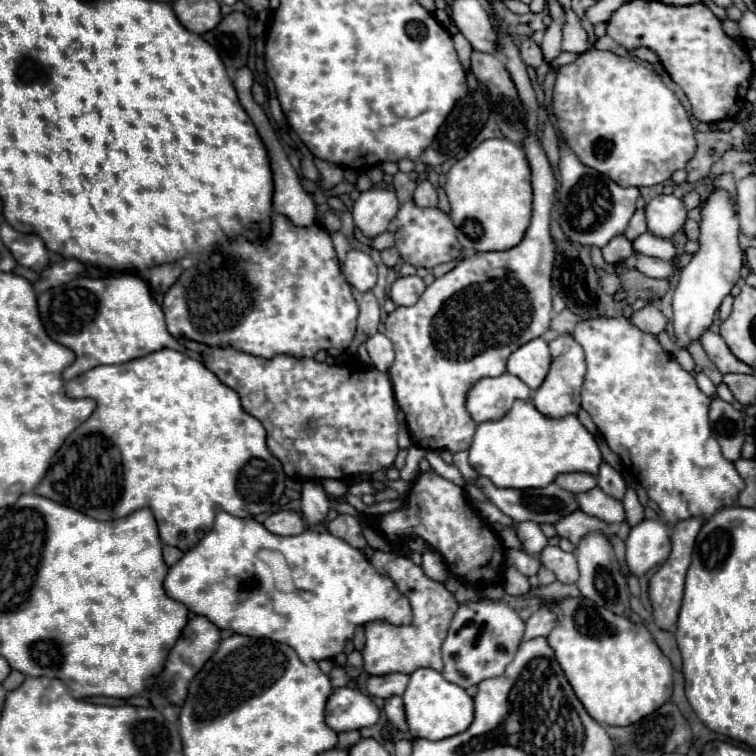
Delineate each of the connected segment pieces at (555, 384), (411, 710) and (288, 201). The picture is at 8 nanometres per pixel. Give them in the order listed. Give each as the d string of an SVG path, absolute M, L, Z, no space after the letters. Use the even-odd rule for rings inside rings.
M563 334L563 336L549 340L549 352L553 356L551 368L549 368L543 384L533 392L531 400L537 406L537 410L541 410L545 416L551 416L551 418L563 418L567 414L577 414L577 410L581 406L579 394L581 394L581 386L583 386L583 378L585 378L583 350L581 350L581 346L577 346L577 342L573 340L571 334Z
M419 668L411 674L411 680L403 694L403 702L405 702L409 734L413 738L443 740L459 732L465 732L473 722L473 698L467 694L465 688L447 682L441 676L441 672L433 668Z
M241 68L241 70L237 72L237 76L235 76L235 90L237 90L237 96L239 96L239 100L241 100L243 108L245 108L245 112L247 112L249 118L253 120L253 124L255 124L255 128L257 128L257 132L259 132L259 136L261 136L265 148L267 148L267 154L269 154L269 162L271 162L271 170L273 170L273 182L275 182L273 206L271 206L271 208L273 208L273 212L285 214L287 218L291 218L291 222L297 224L297 226L311 226L311 224L315 222L315 202L313 202L311 194L307 194L307 192L303 190L303 186L301 186L301 182L299 182L299 176L297 176L297 172L293 170L293 166L289 164L289 160L287 160L287 156L285 156L285 152L283 152L283 146L279 144L277 134L275 134L275 130L271 128L269 118L265 116L263 108L261 108L259 104L255 104L255 100L253 100L253 96L251 96L251 86L253 86L253 74L251 74L251 70L249 68Z

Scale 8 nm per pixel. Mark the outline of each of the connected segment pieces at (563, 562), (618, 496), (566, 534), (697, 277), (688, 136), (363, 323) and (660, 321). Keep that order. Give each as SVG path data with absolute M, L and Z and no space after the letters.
M545 546L545 550L541 552L541 564L549 568L551 572L555 572L559 582L573 584L579 580L579 568L577 568L575 554L563 552L559 546Z
M603 464L601 466L601 470L599 470L599 474L597 474L597 486L607 494L607 496L611 496L611 498L615 498L615 500L623 500L623 494L625 494L625 480L623 480L623 476L615 470L615 468L611 468L609 464Z
M575 510L573 514L561 518L561 522L555 522L553 524L555 530L557 530L557 536L561 538L567 538L571 540L573 544L579 544L579 540L593 532L593 530L599 530L599 532L605 532L607 534L607 528L605 528L605 522L599 520L599 518L593 518L593 516L587 516L585 512L581 510Z
M715 190L703 204L701 220L701 248L693 254L691 262L679 270L679 284L673 296L673 332L675 344L679 348L689 346L701 338L705 330L715 320L715 314L721 306L721 300L731 292L731 288L741 278L743 250L739 246L739 218L737 210L731 204L731 196L725 190Z
M591 48L567 66L561 66L553 84L553 116L557 130L567 142L569 150L581 164L605 174L619 186L655 186L671 178L675 170L685 168L687 160L695 154L695 130L679 98L669 90L663 80L637 60L621 58L613 52Z
M365 292L359 300L359 324L357 330L361 336L373 336L377 334L377 326L379 326L379 302L373 296L373 292Z
M647 304L645 308L637 310L631 314L631 322L643 330L643 332L649 332L649 334L659 334L661 330L665 330L667 326L667 318L663 316L661 308L655 306L655 304Z

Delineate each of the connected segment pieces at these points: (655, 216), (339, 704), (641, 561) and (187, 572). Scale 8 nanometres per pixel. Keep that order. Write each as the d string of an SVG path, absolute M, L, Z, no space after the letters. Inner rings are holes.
M669 194L655 196L647 206L645 206L645 216L647 216L647 230L657 236L657 238L671 238L675 232L679 232L687 220L687 210L683 206L683 200Z
M335 688L325 706L325 724L335 732L359 730L379 720L379 708L359 690Z
M643 520L631 528L625 546L625 562L635 576L643 576L657 564L663 564L671 552L669 526L661 520Z
M217 510L217 514L215 514L215 524L213 524L211 532L209 532L197 546L189 548L189 550L185 552L185 556L183 556L175 566L169 568L169 574L167 574L167 578L165 578L165 590L167 590L167 594L169 594L171 598L183 602L191 612L201 614L201 616L207 616L207 618L209 618L215 626L219 626L221 630L229 628L229 630L233 630L233 632L237 632L237 634L245 634L245 636L253 636L253 638L269 638L269 640L275 640L275 642L289 644L289 646L297 652L297 656L299 656L303 662L309 662L309 660L315 660L315 662L319 662L319 660L331 660L335 654L339 654L339 652L343 650L345 642L349 640L349 636L353 636L355 628L357 628L357 626L363 626L363 624L367 624L367 622L373 622L373 620L387 620L387 622L397 624L397 626L399 626L399 624L411 624L411 606L409 606L409 600L397 590L397 586L395 586L387 576L381 576L381 574L371 566L371 562L365 560L365 556L363 556L357 548L349 546L345 540L341 540L341 538L337 538L337 536L333 536L333 534L329 534L329 532L313 532L313 530L305 530L305 532L301 532L301 534L297 534L297 536L277 536L277 534L269 534L269 530L265 530L265 526L263 526L261 522L257 522L255 518L237 518L237 516L227 514L225 510ZM259 550L277 550L277 552L281 552L281 554L285 556L287 564L291 566L293 580L295 580L295 586L297 586L295 592L289 592L289 594L287 594L287 592L281 592L281 590L277 590L277 588L273 586L273 578L271 578L269 566L257 558L257 552L259 552Z

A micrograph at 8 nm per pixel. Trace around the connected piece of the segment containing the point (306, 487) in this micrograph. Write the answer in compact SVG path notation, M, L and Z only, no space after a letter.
M305 482L303 484L303 494L301 494L301 514L303 520L313 526L325 520L329 512L329 498L319 482Z

